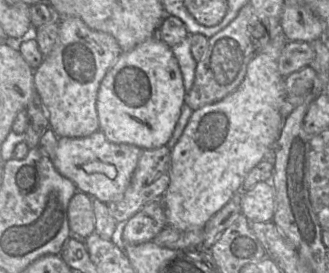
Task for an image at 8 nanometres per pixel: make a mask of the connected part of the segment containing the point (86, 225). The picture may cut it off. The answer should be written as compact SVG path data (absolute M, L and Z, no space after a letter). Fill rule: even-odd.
M77 191L68 205L68 222L71 236L83 241L95 231L95 214L92 198Z

